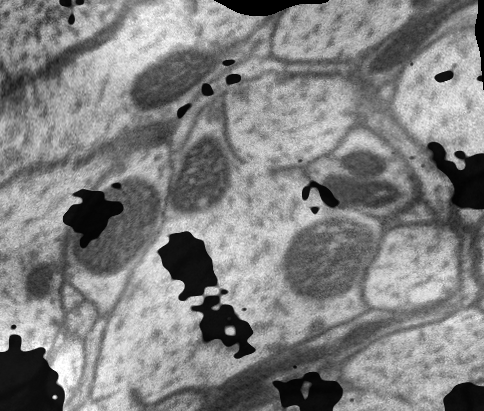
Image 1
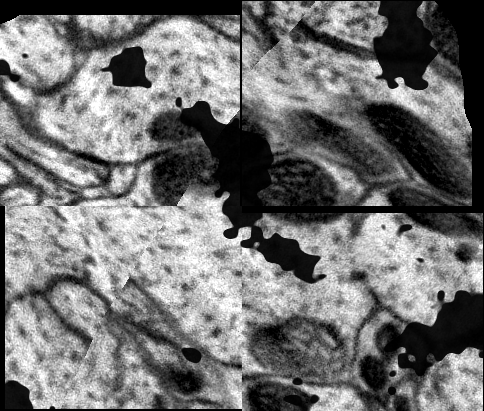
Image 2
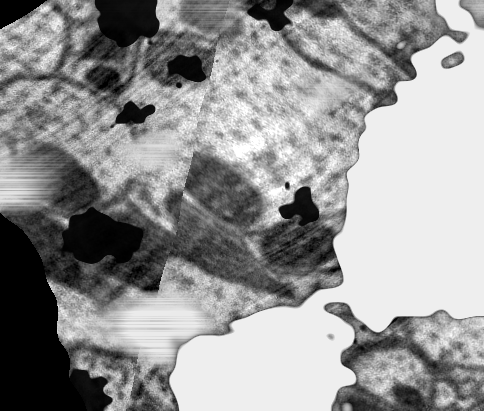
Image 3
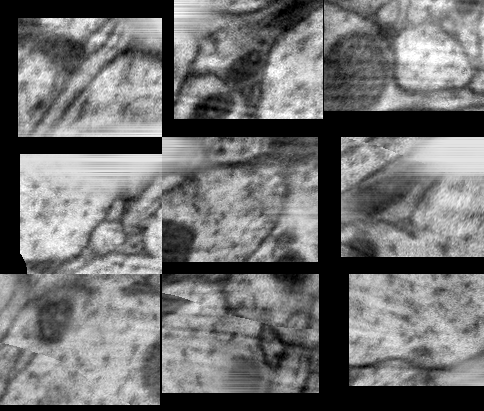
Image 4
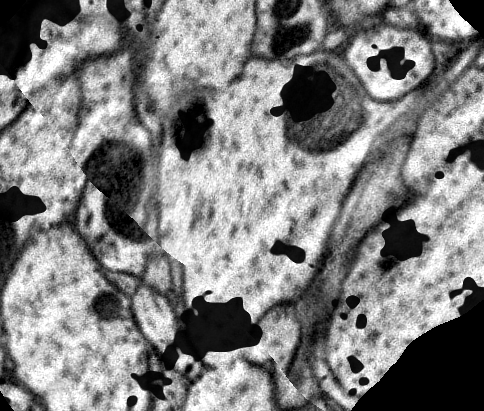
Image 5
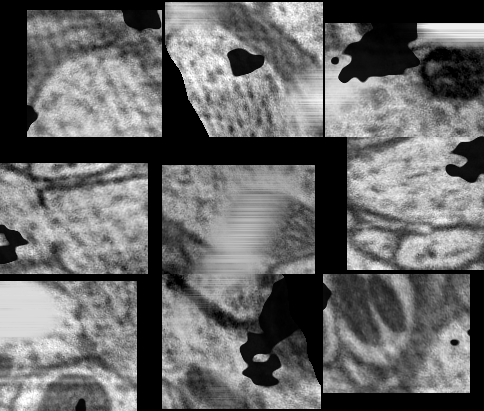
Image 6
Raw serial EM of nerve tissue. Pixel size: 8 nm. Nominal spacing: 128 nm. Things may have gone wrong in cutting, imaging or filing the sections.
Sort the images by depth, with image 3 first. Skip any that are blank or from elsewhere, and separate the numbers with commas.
3, 2, 1, 6, 5, 4

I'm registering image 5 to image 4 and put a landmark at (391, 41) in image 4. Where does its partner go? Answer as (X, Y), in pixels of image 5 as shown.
(341, 68)

